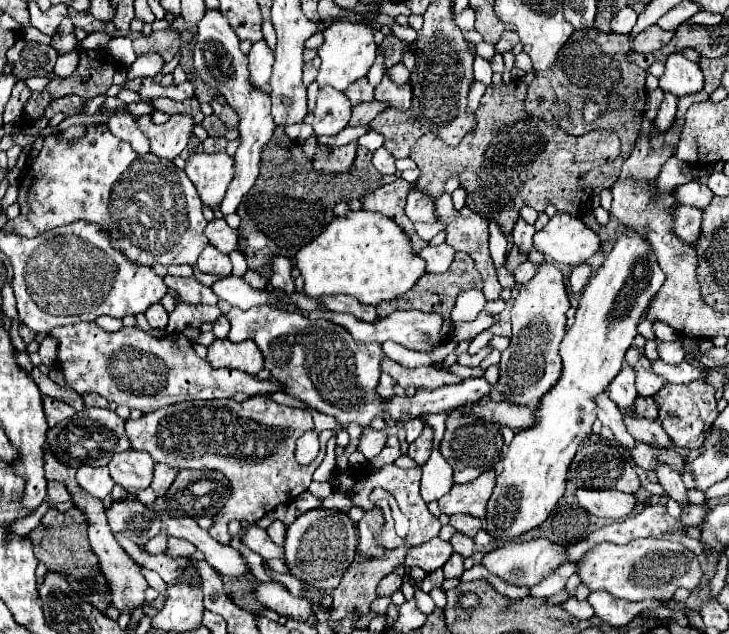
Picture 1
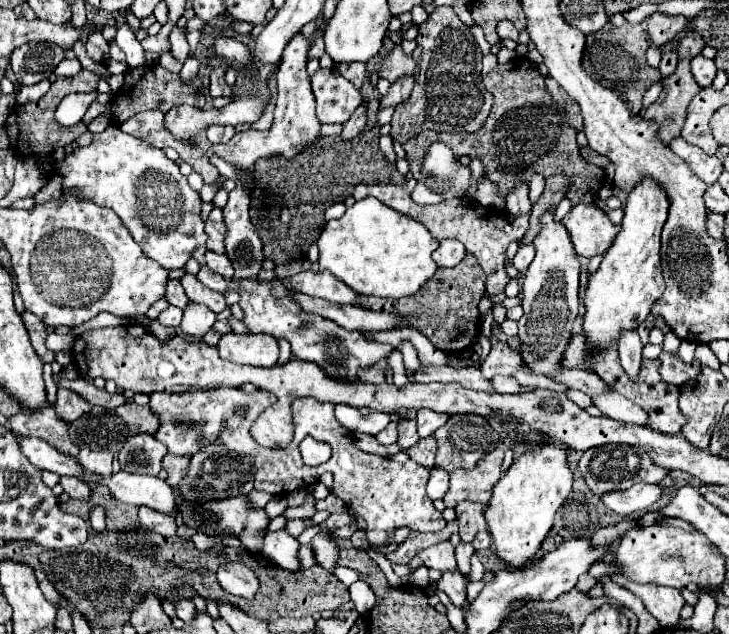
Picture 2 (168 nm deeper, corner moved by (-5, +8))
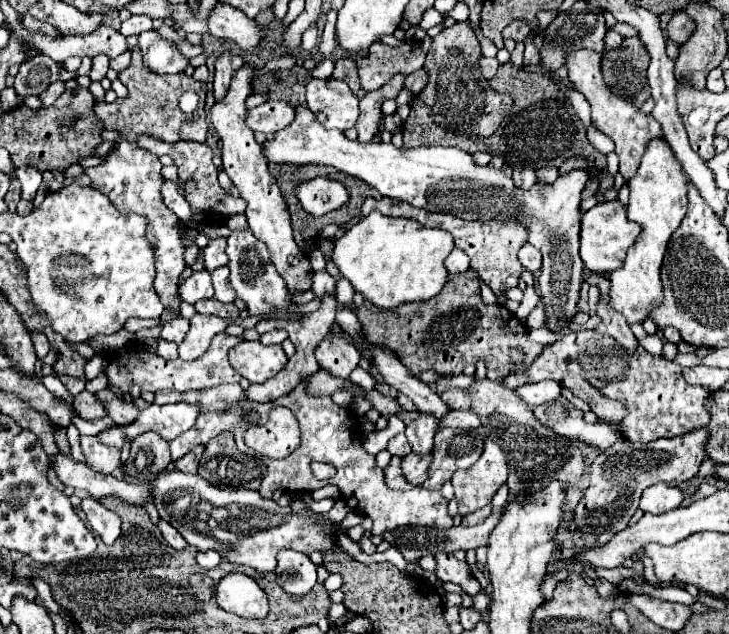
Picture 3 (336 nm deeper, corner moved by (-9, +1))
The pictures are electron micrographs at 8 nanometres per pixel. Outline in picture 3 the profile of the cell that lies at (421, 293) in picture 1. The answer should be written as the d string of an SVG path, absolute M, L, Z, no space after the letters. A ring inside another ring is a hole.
M473 269L449 277L439 295L417 303L415 309L417 313L401 317L395 317L395 309L379 309L369 301L363 301L363 305L357 309L365 339L375 345L385 345L397 353L401 363L409 367L413 375L423 371L435 371L437 375L459 375L467 363L485 361L487 379L503 383L503 379L515 371L509 359L511 347L521 347L527 355L525 361L529 363L533 363L533 359L537 359L537 355L541 355L545 349L545 345L529 341L529 329L505 307L485 305L481 301L479 277Z

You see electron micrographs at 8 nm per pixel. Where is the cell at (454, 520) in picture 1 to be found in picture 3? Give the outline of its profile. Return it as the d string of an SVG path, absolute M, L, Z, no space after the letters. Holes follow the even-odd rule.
M487 505L487 507L483 507L483 509L475 511L475 513L465 515L463 521L461 521L461 525L479 525L479 523L483 523L489 515L491 515L491 505Z

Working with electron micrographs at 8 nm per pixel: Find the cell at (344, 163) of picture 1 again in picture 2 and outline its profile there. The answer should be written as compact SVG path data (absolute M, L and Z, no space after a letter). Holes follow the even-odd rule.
M361 104L355 112L353 112L353 116L343 124L343 130L341 130L341 138L343 140L353 140L355 136L359 136L361 132L363 132L363 128L365 128L365 122L367 122L367 116L365 116L365 104Z

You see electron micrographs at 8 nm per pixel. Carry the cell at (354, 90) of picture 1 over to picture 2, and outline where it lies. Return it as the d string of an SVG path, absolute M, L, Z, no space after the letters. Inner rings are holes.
M349 64L345 68L337 68L343 78L347 78L357 90L361 90L365 82L365 64Z

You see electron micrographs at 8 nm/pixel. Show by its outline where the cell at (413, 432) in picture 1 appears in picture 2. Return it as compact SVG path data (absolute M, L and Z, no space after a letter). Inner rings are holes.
M429 408L419 410L417 412L417 432L419 432L419 436L421 438L431 436L439 426L443 426L447 422L447 418L449 418L449 414L437 414Z

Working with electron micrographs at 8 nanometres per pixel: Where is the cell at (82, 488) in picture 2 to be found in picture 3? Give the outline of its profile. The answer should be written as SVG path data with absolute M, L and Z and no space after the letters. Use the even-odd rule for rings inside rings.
M83 499L81 509L85 511L93 531L103 539L105 545L113 545L115 539L121 535L121 519L117 513L109 511L95 499Z

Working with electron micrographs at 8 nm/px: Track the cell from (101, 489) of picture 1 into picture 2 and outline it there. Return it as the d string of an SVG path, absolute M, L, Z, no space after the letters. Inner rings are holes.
M83 448L79 452L79 462L81 466L101 478L109 478L111 476L111 462L113 462L113 454L111 452L93 452L89 448Z

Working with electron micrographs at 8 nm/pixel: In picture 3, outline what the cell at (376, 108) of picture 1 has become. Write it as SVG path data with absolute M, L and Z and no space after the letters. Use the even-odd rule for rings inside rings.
M419 69L419 71L415 71L413 75L407 75L407 79L405 79L405 87L407 87L413 95L421 93L425 85L427 85L427 71L425 71L425 69Z

